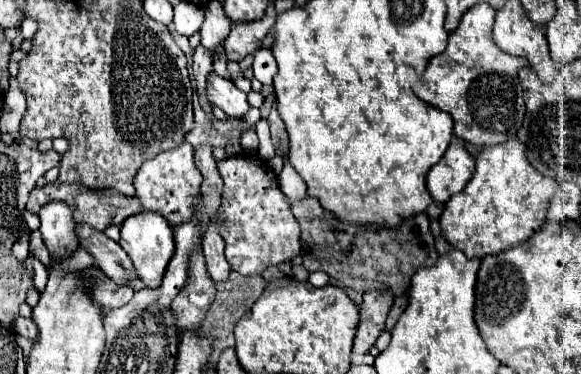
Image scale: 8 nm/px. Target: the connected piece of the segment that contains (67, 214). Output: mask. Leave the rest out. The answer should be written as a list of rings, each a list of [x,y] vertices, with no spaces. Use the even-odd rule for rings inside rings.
[[[60,201],[46,205],[40,211],[40,233],[44,239],[44,245],[50,253],[52,261],[68,259],[78,247],[78,239],[74,233],[74,221],[72,221],[72,209],[68,205],[62,205]],[[56,251],[64,251],[62,255],[56,255]]]

